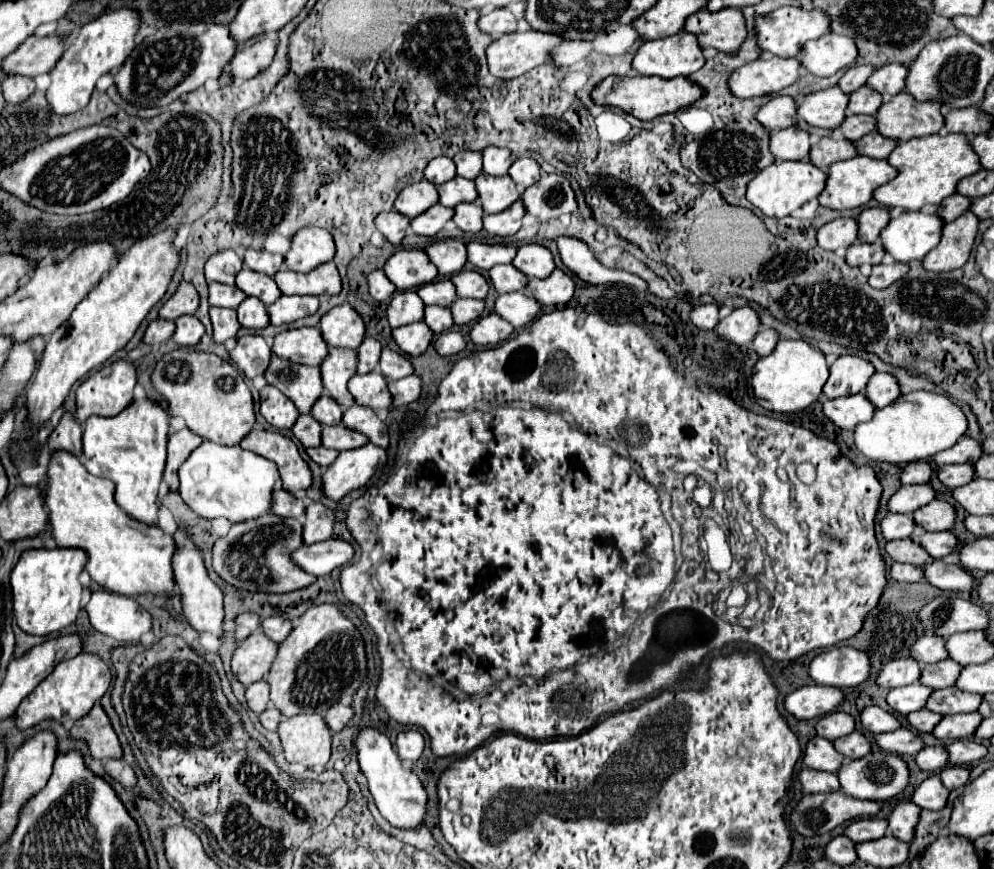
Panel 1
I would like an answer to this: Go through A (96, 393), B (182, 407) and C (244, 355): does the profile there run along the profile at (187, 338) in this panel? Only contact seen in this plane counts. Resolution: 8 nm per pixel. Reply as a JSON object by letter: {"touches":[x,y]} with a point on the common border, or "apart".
{"A":"apart","B":{"touches":[185,347]},"C":"apart"}

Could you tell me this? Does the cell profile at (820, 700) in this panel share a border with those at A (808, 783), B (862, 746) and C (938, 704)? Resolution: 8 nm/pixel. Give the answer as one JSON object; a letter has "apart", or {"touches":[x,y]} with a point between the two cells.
{"A":"apart","B":"apart","C":"apart"}

